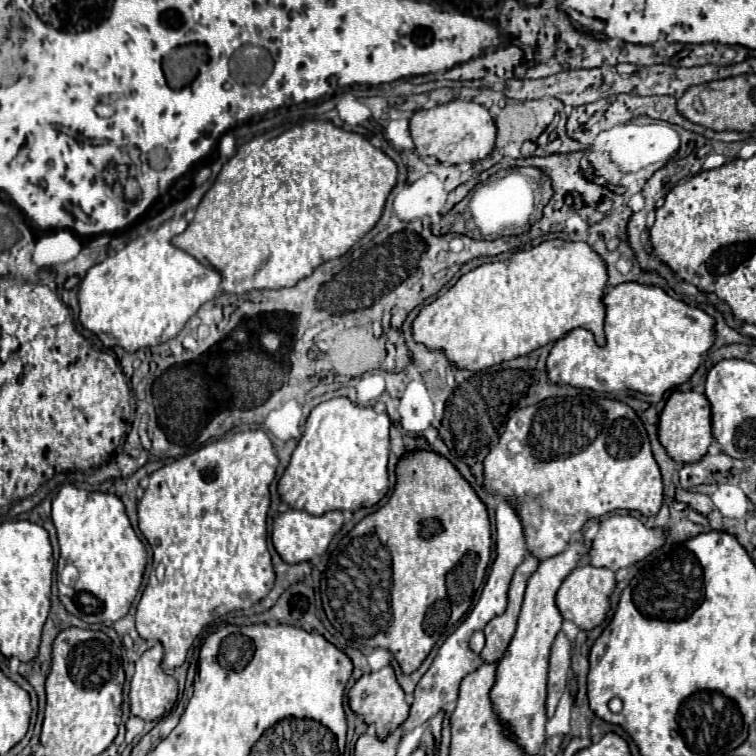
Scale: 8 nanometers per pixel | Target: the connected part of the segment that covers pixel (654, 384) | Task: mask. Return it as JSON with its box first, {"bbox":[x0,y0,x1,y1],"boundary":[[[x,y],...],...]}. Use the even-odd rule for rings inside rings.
{"bbox":[547,282,715,404],"boundary":[[[625,282],[609,288],[603,294],[603,304],[605,346],[599,346],[587,330],[571,330],[553,344],[547,356],[547,378],[551,384],[595,392],[629,390],[639,400],[655,404],[667,390],[691,378],[701,364],[701,356],[715,340],[711,316],[671,298],[657,286]]]}

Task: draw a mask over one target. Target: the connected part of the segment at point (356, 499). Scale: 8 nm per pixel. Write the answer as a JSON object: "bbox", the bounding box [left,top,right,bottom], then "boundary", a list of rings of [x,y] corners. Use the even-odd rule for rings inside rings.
{"bbox":[277,398,389,516],"boundary":[[[331,398],[315,406],[305,422],[303,436],[291,454],[291,460],[277,484],[279,496],[285,504],[309,514],[321,516],[331,510],[359,510],[377,504],[389,488],[387,456],[389,456],[389,416],[377,414],[371,406],[355,406],[349,398]]]}

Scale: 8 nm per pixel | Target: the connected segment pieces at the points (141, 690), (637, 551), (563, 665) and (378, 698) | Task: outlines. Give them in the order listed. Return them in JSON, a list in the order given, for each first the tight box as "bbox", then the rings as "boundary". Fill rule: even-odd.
[{"bbox":[129,644,177,720],"boundary":[[[155,644],[149,650],[145,650],[135,662],[135,674],[131,678],[131,690],[129,690],[129,704],[131,704],[131,714],[143,720],[157,720],[169,714],[173,704],[177,702],[177,682],[173,676],[163,672],[161,658],[163,658],[163,646]]]},{"bbox":[587,516,663,570],"boundary":[[[609,516],[599,522],[599,532],[591,540],[591,548],[587,556],[593,566],[605,566],[611,570],[619,570],[619,568],[627,568],[635,564],[637,560],[643,560],[653,550],[657,550],[657,546],[661,544],[663,544],[663,530],[647,528],[633,516]]]},{"bbox":[547,632,571,716],"boundary":[[[559,632],[549,658],[549,682],[547,682],[547,716],[553,716],[555,706],[567,688],[567,674],[571,668],[571,642],[565,632]]]},{"bbox":[347,666,409,740],"boundary":[[[385,666],[381,668],[379,672],[371,672],[371,674],[365,674],[361,676],[355,686],[349,690],[347,694],[347,700],[349,700],[349,706],[351,710],[363,718],[363,722],[367,726],[375,726],[375,734],[379,740],[385,740],[401,722],[407,720],[409,716],[409,706],[403,698],[403,690],[401,686],[397,684],[395,680],[395,672],[391,666]]]}]

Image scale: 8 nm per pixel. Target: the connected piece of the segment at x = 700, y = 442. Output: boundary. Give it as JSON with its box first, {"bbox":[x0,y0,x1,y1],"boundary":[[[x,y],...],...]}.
{"bbox":[657,390,713,462],"boundary":[[[675,390],[665,402],[665,408],[659,416],[659,428],[657,428],[657,438],[661,446],[667,450],[667,454],[675,462],[697,462],[699,458],[705,456],[709,444],[713,442],[711,436],[711,412],[709,412],[709,400],[699,394],[699,392],[681,392]]]}

